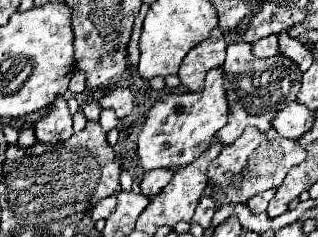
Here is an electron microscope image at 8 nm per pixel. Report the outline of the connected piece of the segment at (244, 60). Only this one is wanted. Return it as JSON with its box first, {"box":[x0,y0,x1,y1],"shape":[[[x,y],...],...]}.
{"box":[217,43,301,145],"shape":[[[229,43],[227,45],[227,101],[229,101],[229,121],[219,129],[217,137],[229,145],[233,143],[245,127],[253,125],[261,131],[271,129],[271,121],[279,109],[293,103],[301,89],[301,69],[285,55],[275,55],[269,59],[259,59],[251,53],[249,43]]]}

